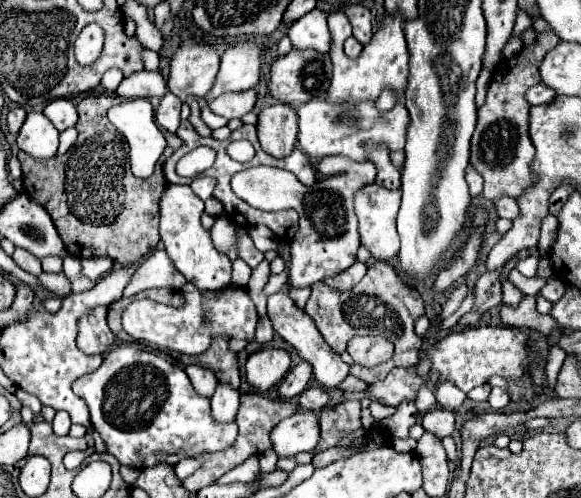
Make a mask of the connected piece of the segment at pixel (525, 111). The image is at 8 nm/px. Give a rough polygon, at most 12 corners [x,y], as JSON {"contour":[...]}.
{"contour":[[559,37],[533,45],[493,73],[469,163],[483,197],[517,197],[531,183],[535,147],[525,91]]}

